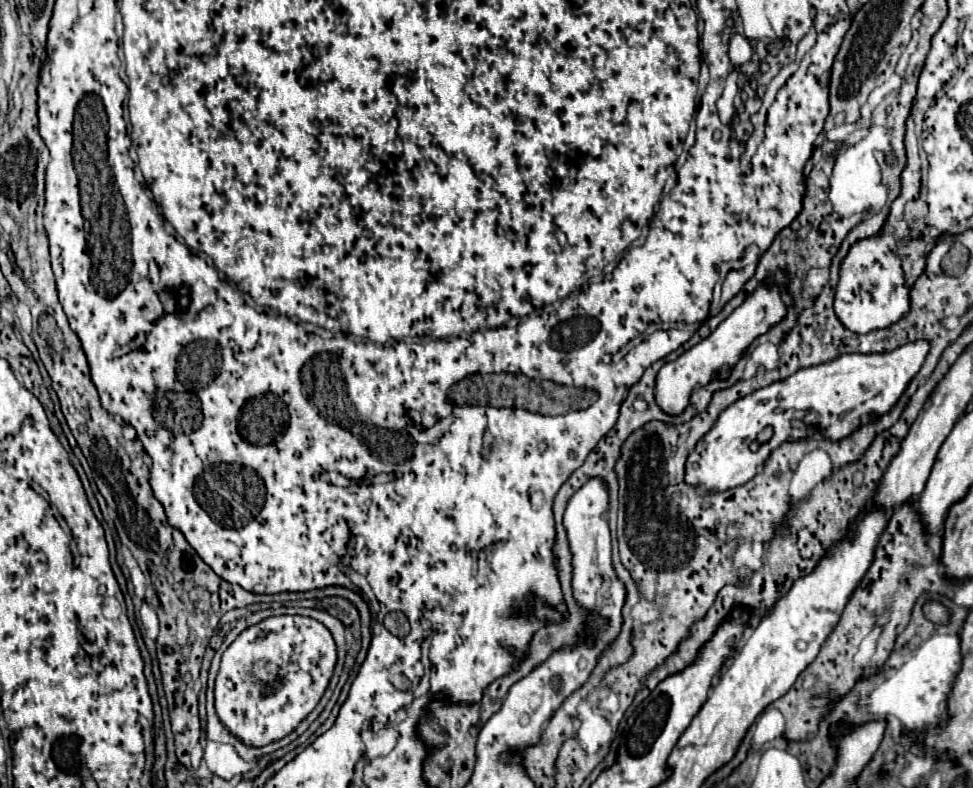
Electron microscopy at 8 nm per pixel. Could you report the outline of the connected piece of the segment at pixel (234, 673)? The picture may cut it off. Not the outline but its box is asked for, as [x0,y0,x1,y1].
[216,616,336,748]

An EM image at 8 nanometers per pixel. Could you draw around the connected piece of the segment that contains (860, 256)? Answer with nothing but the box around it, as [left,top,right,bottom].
[834,236,920,334]

